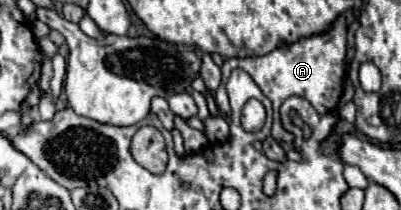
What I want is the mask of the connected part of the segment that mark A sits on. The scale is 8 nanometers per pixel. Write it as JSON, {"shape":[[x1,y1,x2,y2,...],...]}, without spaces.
{"shape":[[339,18,333,28,323,34,323,36,313,36,313,38,303,38,301,42,295,42,293,46,281,46,265,56,253,56,253,58,229,58,223,62,221,72,221,84,215,92,215,101,219,106,219,112,222,115,229,116,231,111,229,98,225,92,225,82,229,80,231,70,241,68,245,70,255,82,257,86,263,90,263,94,273,102,273,138,277,142,287,142,293,144,293,134,289,134,283,124,281,124,281,116,279,116,279,108,285,102,285,98,289,96,301,96,305,100,311,102,311,106,319,112,319,114,327,114,331,112,337,102,339,102,339,90,343,90,343,80,345,80,345,50,347,50,347,26,345,20]]}

